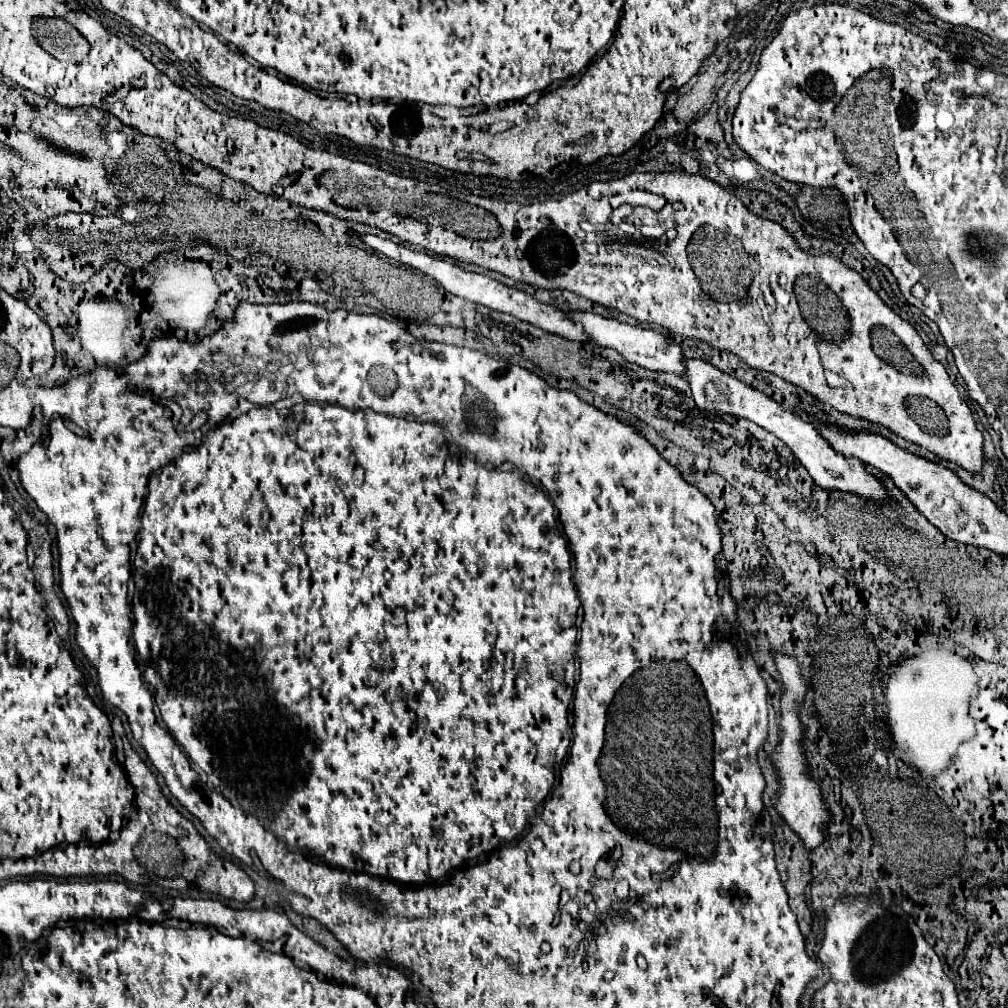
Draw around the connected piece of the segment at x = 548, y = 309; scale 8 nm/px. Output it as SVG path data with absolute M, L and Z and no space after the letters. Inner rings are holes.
M365 235L363 241L365 241L373 251L383 253L383 255L387 255L387 257L391 257L391 259L397 259L397 261L401 261L401 263L405 263L405 265L411 265L411 267L419 269L421 273L425 273L425 275L429 275L431 279L435 279L437 283L441 283L449 293L453 293L453 295L457 295L457 297L461 297L461 299L467 299L467 301L477 303L477 305L485 305L485 307L489 307L489 309L493 309L493 311L499 311L499 313L509 313L509 315L513 315L513 317L517 317L517 319L521 319L521 321L525 321L525 323L531 323L531 325L535 325L535 327L539 327L539 329L543 329L543 331L547 331L547 333L559 335L559 337L563 337L563 339L589 343L589 337L585 335L581 323L571 321L567 315L563 315L561 309L555 309L553 305L541 303L541 301L537 301L533 295L529 295L529 293L525 293L525 291L521 291L521 289L507 287L507 285L503 285L503 283L499 283L499 281L495 281L495 279L491 279L491 277L487 277L487 275L473 273L473 271L465 271L465 269L461 269L461 267L457 267L457 265L451 265L451 263L443 261L441 257L433 257L433 255L427 253L427 251L409 249L409 247L399 245L399 243L393 243L393 241L389 241L389 239L381 239L381 237L377 237L377 235Z

